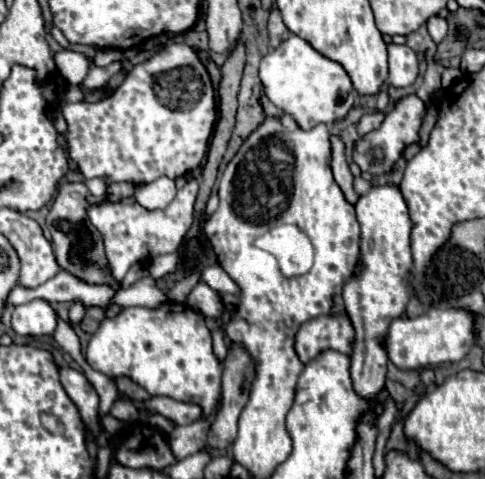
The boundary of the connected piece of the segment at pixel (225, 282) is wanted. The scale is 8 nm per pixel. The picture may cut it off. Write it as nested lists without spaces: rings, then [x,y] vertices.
[[[218,264],[204,268],[202,270],[202,280],[210,288],[214,288],[216,292],[232,292],[232,294],[238,294],[238,286],[230,280],[230,276]]]

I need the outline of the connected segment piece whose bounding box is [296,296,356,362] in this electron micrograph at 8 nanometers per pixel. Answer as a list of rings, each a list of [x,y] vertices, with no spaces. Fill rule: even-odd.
[[[336,296],[328,314],[314,318],[300,328],[296,336],[296,354],[302,362],[310,362],[326,350],[350,356],[354,340],[356,332],[352,332],[352,322],[348,320],[348,312],[344,312],[344,302]]]

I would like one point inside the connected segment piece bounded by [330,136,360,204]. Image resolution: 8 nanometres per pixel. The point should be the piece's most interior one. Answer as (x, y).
(342, 175)

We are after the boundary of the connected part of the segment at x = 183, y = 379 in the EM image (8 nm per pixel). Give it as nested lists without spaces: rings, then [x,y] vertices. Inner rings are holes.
[[[164,302],[158,308],[130,307],[124,308],[118,316],[106,318],[100,322],[98,330],[92,334],[88,348],[86,348],[86,362],[110,376],[126,376],[146,388],[152,396],[170,396],[180,402],[192,402],[202,406],[204,416],[220,402],[220,376],[222,376],[222,362],[212,354],[212,336],[204,324],[204,316],[196,310],[188,308],[186,304]]]

